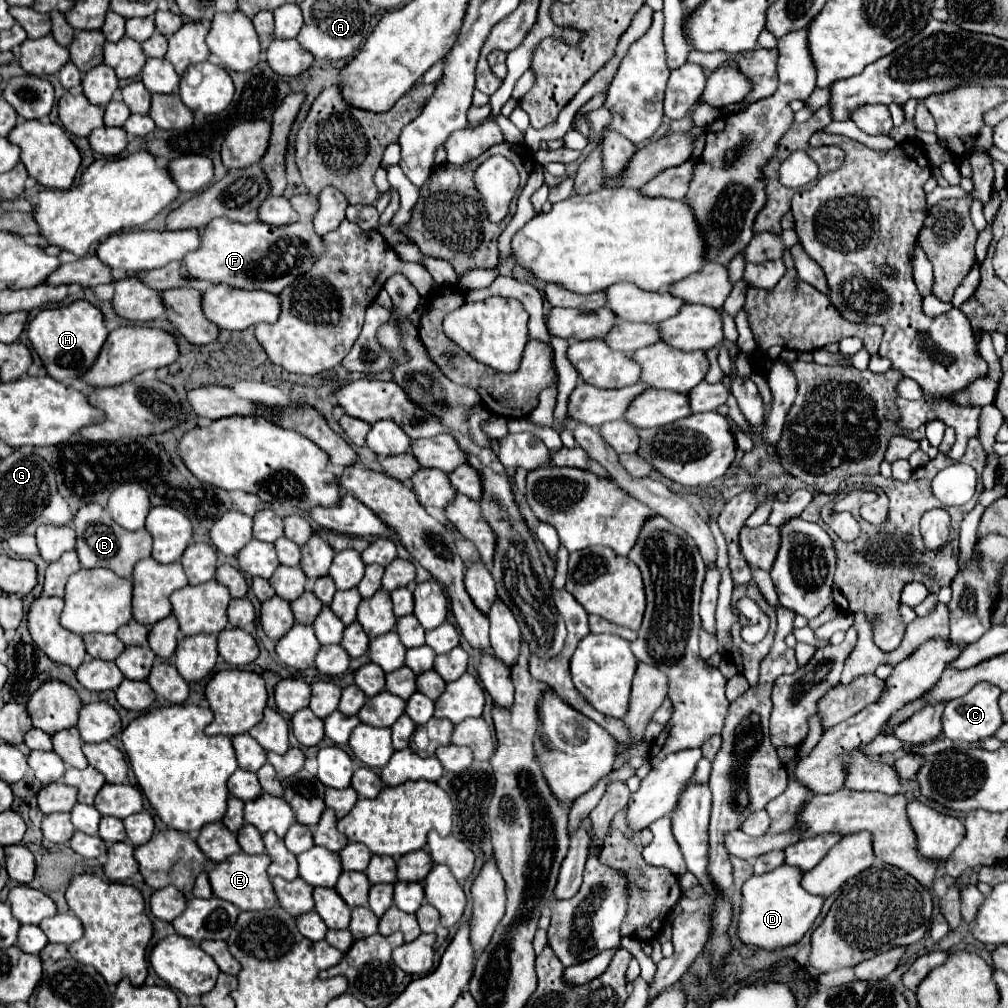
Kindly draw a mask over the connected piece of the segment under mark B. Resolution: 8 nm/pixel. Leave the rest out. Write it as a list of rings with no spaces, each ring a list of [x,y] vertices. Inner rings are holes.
[[[84,505],[78,511],[72,527],[78,533],[76,553],[80,557],[82,567],[86,567],[86,569],[108,567],[114,573],[118,573],[120,577],[132,577],[134,565],[140,559],[150,557],[150,553],[152,553],[152,537],[146,529],[126,531],[120,525],[114,525],[114,521],[110,521],[110,513],[106,513],[106,509],[100,505]]]

